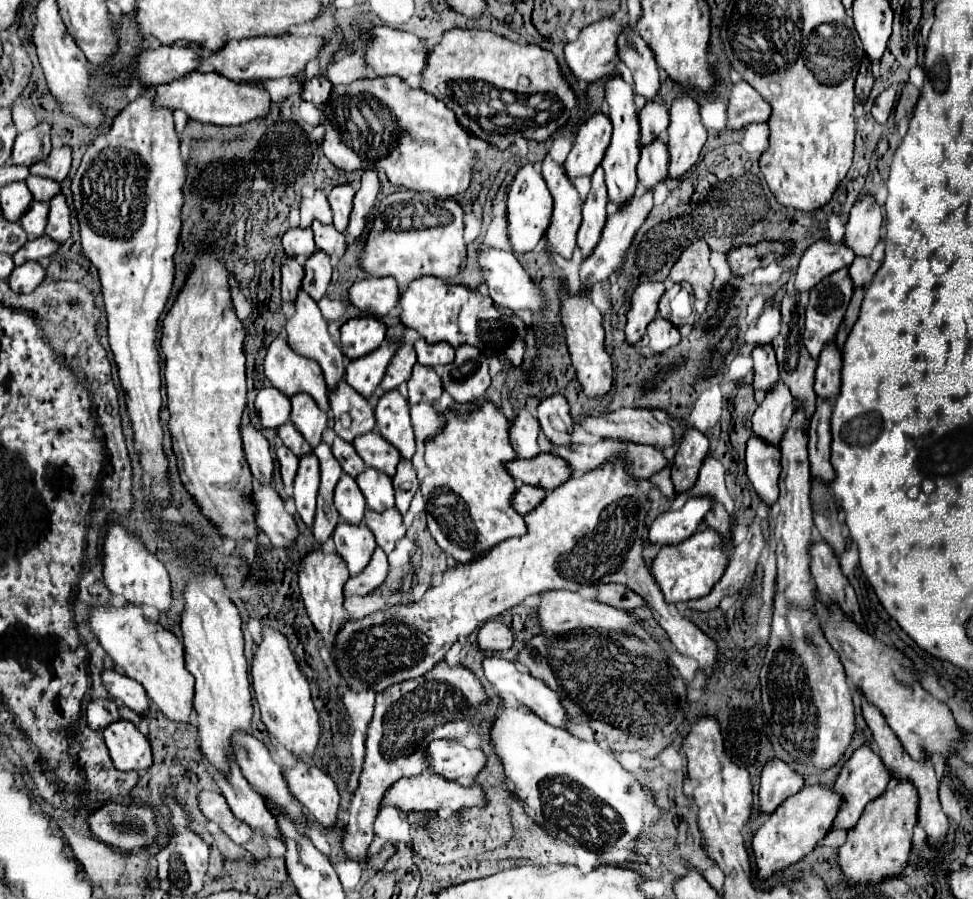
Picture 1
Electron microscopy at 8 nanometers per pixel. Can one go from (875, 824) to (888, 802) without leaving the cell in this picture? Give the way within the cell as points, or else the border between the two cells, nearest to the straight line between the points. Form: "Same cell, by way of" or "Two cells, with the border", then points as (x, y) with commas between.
Same cell, by way of (886, 816)

